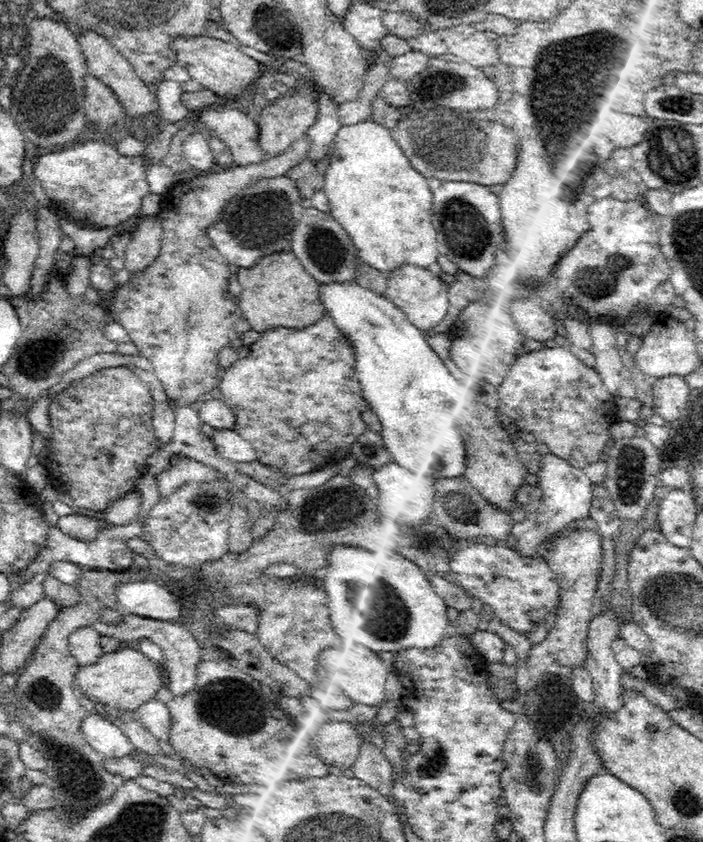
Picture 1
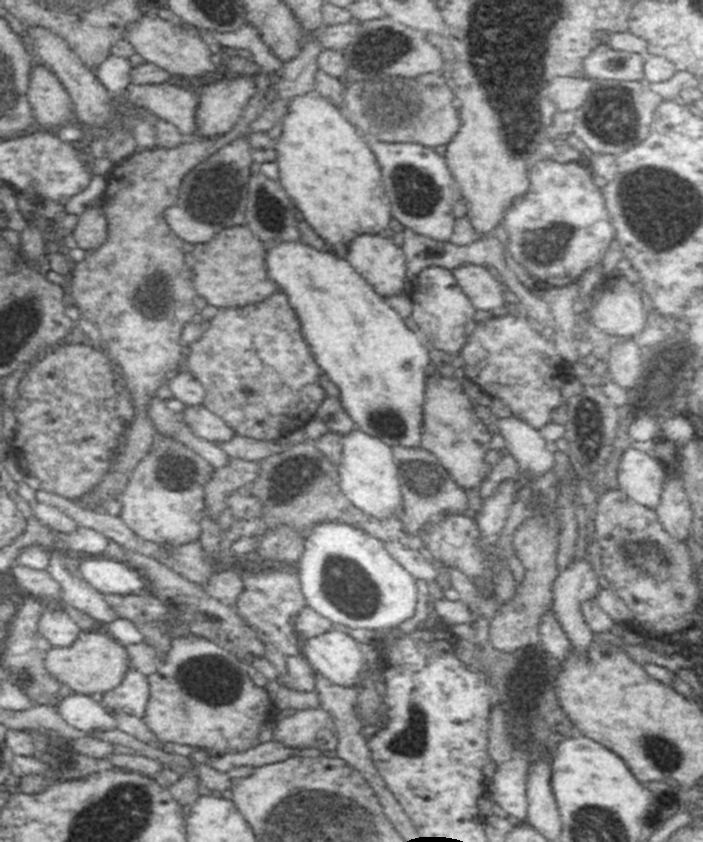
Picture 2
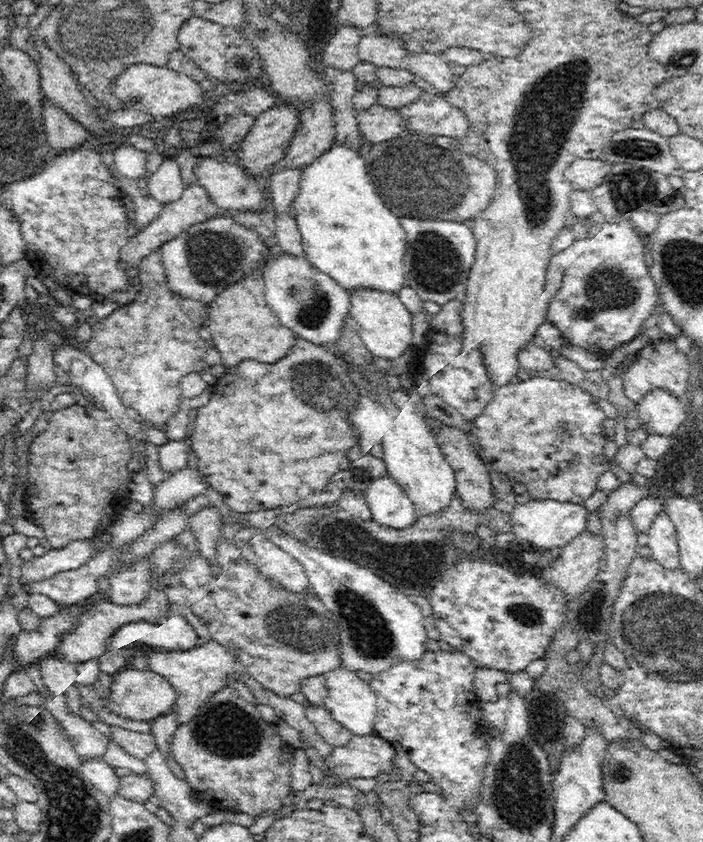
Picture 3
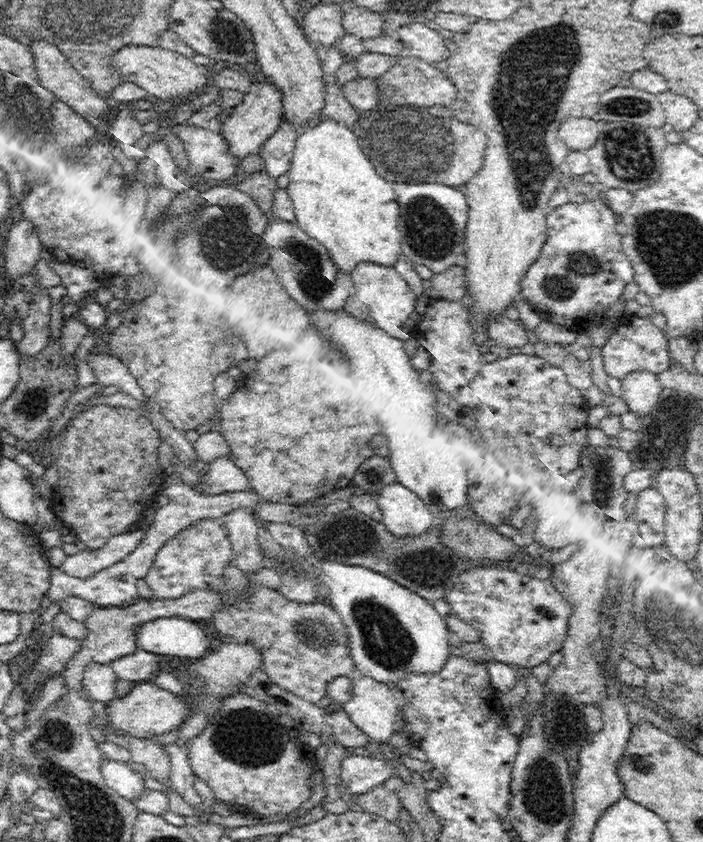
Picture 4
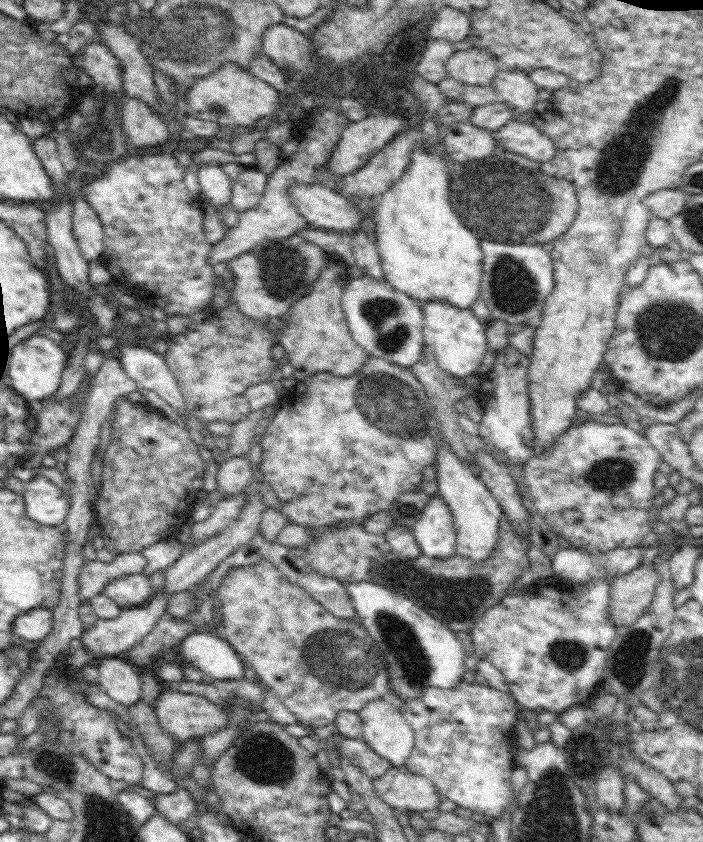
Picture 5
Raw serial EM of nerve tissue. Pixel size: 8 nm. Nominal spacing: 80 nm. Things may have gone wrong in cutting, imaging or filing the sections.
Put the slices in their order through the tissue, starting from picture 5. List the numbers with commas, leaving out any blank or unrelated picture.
5, 3, 4, 1, 2

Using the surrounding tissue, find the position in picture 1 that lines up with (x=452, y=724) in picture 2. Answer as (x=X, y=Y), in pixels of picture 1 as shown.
(x=474, y=754)

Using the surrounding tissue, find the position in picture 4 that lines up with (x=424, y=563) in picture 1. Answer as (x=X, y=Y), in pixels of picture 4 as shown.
(x=427, y=595)

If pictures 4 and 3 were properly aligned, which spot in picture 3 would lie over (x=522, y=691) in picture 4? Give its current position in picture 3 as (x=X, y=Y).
(x=501, y=693)

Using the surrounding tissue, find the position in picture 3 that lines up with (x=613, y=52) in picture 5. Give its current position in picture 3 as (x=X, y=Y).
(x=527, y=25)

